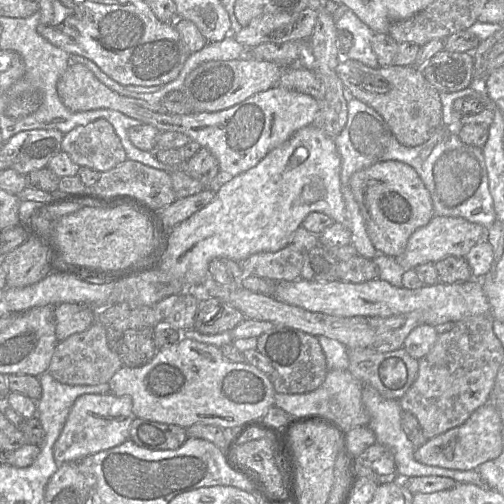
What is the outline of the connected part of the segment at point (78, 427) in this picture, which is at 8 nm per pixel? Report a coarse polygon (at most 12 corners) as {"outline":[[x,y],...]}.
{"outline":[[129,396],[78,397],[54,444],[57,465],[129,439]]}

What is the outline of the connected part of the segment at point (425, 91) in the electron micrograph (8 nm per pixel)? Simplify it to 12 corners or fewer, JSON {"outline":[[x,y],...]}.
{"outline":[[343,56],[348,95],[398,142],[444,126],[440,93],[414,66],[371,68]]}

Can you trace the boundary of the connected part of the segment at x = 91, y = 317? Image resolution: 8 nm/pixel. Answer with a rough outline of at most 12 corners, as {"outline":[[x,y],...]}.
{"outline":[[91,305],[54,307],[58,342],[88,329],[96,319]]}

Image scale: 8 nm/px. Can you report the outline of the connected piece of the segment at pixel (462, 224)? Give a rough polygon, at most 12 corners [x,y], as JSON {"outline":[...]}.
{"outline":[[436,216],[396,256],[405,270],[465,257],[487,229]]}

